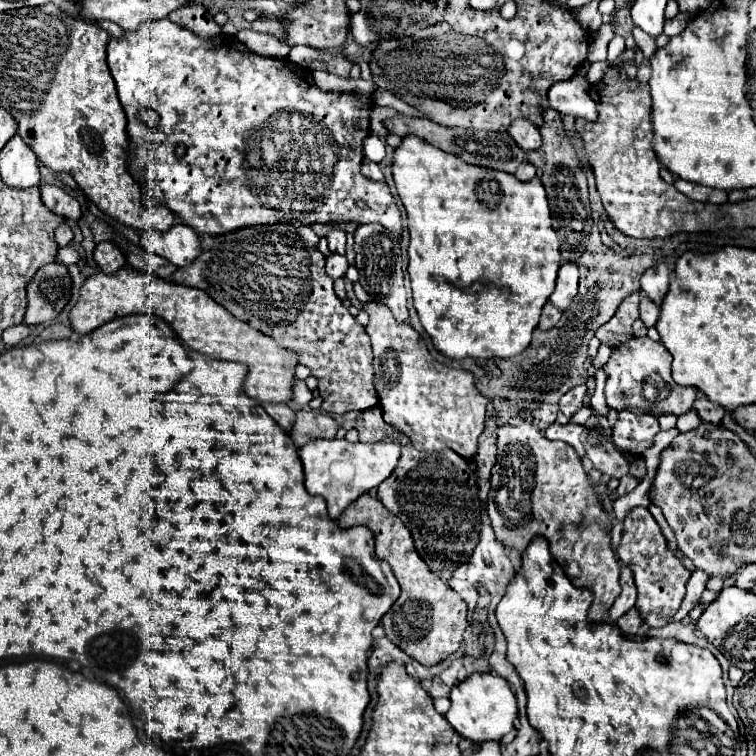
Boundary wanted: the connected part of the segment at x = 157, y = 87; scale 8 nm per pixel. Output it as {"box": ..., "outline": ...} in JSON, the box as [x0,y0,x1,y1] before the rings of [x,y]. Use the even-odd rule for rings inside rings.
{"box":[108,21,402,237],"outline":[[[146,21],[138,27],[134,33],[124,33],[124,37],[110,37],[108,41],[108,67],[116,81],[120,103],[128,117],[128,135],[132,141],[132,159],[130,159],[130,171],[142,185],[142,205],[144,209],[156,209],[160,205],[166,205],[184,225],[192,227],[200,237],[206,233],[210,237],[232,233],[236,229],[254,227],[254,225],[272,225],[272,223],[290,223],[290,225],[314,225],[314,223],[380,223],[384,229],[390,229],[396,237],[402,235],[402,217],[400,209],[394,203],[394,197],[386,183],[366,179],[360,173],[360,165],[364,159],[362,143],[370,135],[370,111],[374,107],[372,97],[364,97],[358,93],[326,93],[318,89],[312,81],[312,75],[308,75],[306,69],[300,65],[292,65],[288,59],[272,59],[262,57],[246,49],[236,37],[232,35],[216,35],[210,39],[204,39],[182,29],[180,25],[172,21]],[[140,109],[152,109],[158,113],[160,121],[156,125],[144,125],[136,115]],[[178,145],[184,145],[186,151],[178,153]]]}

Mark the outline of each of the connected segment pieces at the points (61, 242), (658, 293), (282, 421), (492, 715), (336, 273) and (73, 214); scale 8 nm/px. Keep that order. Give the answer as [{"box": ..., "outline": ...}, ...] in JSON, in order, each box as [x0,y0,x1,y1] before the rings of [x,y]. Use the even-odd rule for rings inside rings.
[{"box":[55,222,73,247],"outline":[[[65,222],[56,229],[55,240],[59,247],[65,247],[73,240],[73,232]]]},{"box":[642,265,670,305],"outline":[[[658,265],[656,269],[648,269],[642,275],[642,293],[656,305],[660,305],[668,293],[668,283],[670,283],[670,269],[666,265]]]},{"box":[262,403,296,433],"outline":[[[266,403],[262,405],[266,409],[266,413],[286,431],[290,433],[292,425],[294,425],[294,419],[296,419],[296,413],[288,407],[288,405],[282,405],[282,403]]]},{"box":[446,673,518,743],"outline":[[[474,673],[466,681],[458,683],[450,693],[452,707],[446,713],[448,723],[472,743],[484,741],[500,741],[508,731],[514,729],[514,721],[518,719],[516,697],[510,691],[508,681],[492,673]]]},{"box":[326,253,348,279],"outline":[[[332,253],[328,259],[326,259],[326,273],[332,277],[332,279],[340,279],[346,275],[346,269],[348,269],[348,261],[346,257],[338,255],[338,253]]]},{"box":[40,185,80,221],"outline":[[[42,185],[40,189],[42,189],[42,201],[52,213],[72,221],[80,219],[80,203],[72,195],[68,195],[66,189],[58,185]]]}]

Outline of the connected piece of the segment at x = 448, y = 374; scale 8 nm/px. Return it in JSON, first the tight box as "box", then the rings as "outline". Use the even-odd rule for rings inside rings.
{"box":[362,301,488,459],"outline":[[[370,301],[362,309],[370,317],[370,323],[366,325],[366,333],[370,335],[372,341],[374,389],[378,393],[378,405],[382,409],[384,421],[398,427],[402,433],[406,433],[418,451],[438,453],[442,449],[452,449],[464,459],[474,459],[478,437],[484,431],[484,417],[488,405],[488,399],[482,397],[474,387],[474,375],[462,369],[448,369],[442,363],[434,361],[426,349],[424,339],[410,325],[400,325],[392,317],[390,309],[386,309],[382,303]]]}

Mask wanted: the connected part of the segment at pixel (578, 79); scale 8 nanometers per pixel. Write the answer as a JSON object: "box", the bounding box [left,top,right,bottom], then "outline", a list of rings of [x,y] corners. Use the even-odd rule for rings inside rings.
{"box":[548,73,598,121],"outline":[[[576,73],[568,81],[554,83],[548,89],[548,103],[552,109],[556,109],[562,115],[572,115],[572,117],[582,117],[586,121],[596,121],[598,111],[594,101],[590,99],[590,83],[586,81],[584,75]]]}

